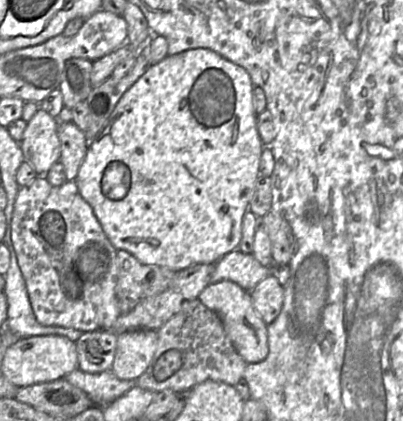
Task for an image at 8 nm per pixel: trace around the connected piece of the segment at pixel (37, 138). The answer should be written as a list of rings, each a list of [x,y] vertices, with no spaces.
[[[42,108],[27,122],[20,146],[25,157],[38,176],[46,176],[50,168],[60,160],[61,142],[58,121]]]

